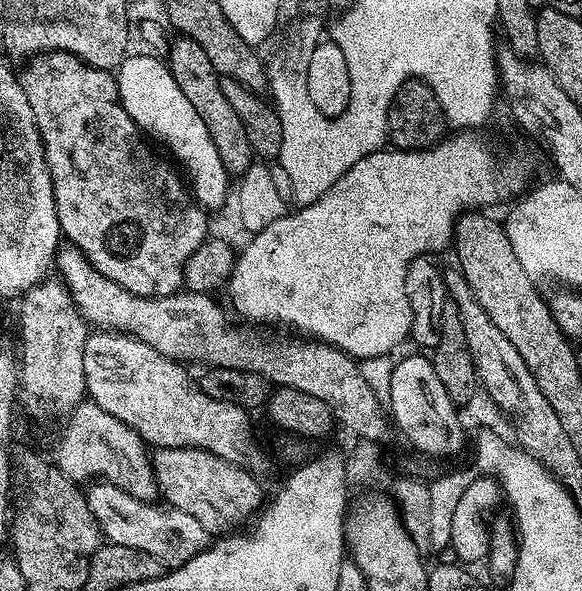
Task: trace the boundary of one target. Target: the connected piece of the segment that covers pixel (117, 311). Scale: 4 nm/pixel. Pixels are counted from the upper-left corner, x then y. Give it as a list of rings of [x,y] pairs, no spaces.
[[[64,244],[57,249],[54,259],[54,270],[57,270],[59,281],[63,282],[65,288],[72,294],[74,304],[80,310],[85,323],[102,330],[115,330],[122,334],[130,334],[132,337],[150,344],[162,356],[181,363],[188,362],[208,362],[209,367],[225,366],[226,368],[238,368],[239,370],[249,370],[255,374],[260,374],[267,378],[273,387],[279,388],[289,386],[298,392],[307,392],[309,396],[314,396],[330,408],[333,419],[340,422],[354,434],[357,439],[366,438],[370,440],[383,439],[383,434],[388,426],[384,420],[386,410],[382,407],[381,399],[377,398],[370,384],[366,382],[365,376],[360,371],[360,362],[351,358],[349,354],[344,354],[337,346],[331,346],[325,342],[315,340],[300,340],[304,342],[268,342],[263,346],[260,342],[251,342],[240,330],[231,330],[228,322],[224,319],[224,310],[215,302],[213,295],[208,292],[181,292],[162,296],[161,298],[143,298],[137,294],[126,292],[114,280],[102,276],[92,267],[87,256],[78,249],[77,246]]]

